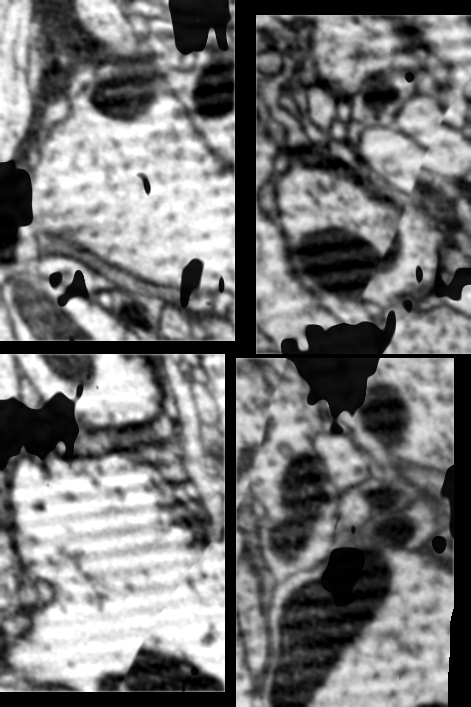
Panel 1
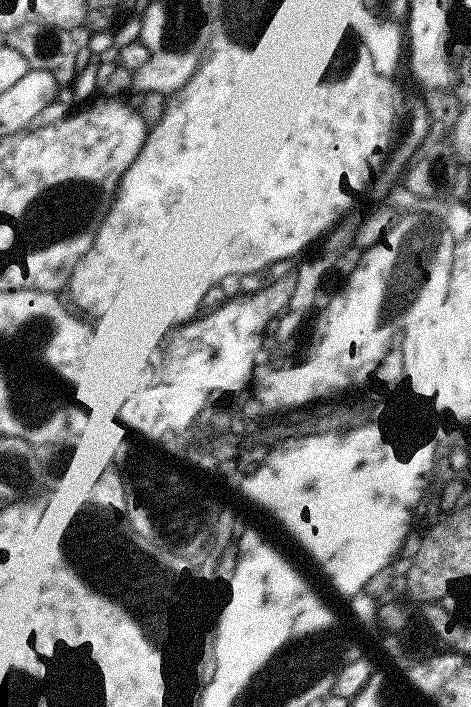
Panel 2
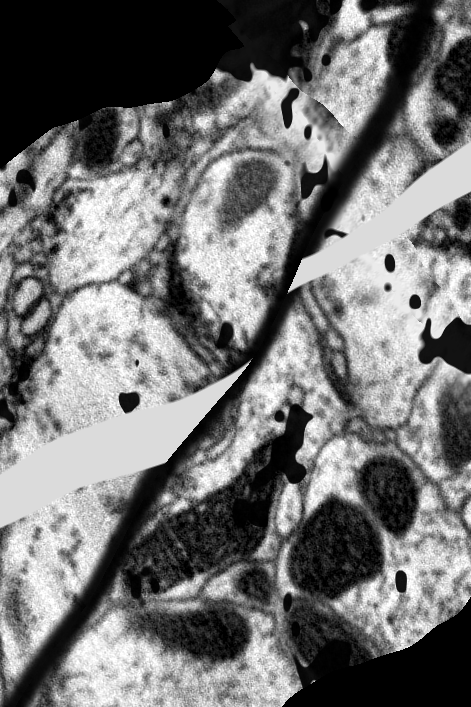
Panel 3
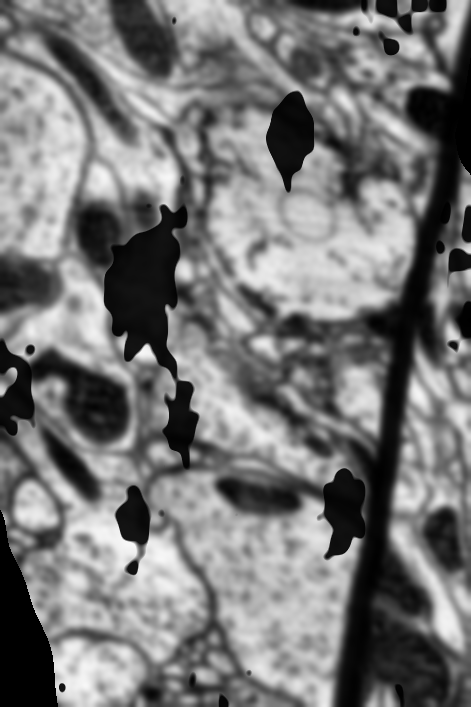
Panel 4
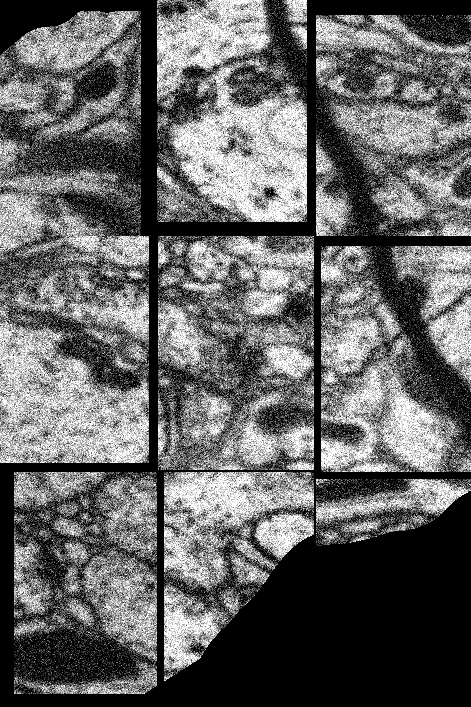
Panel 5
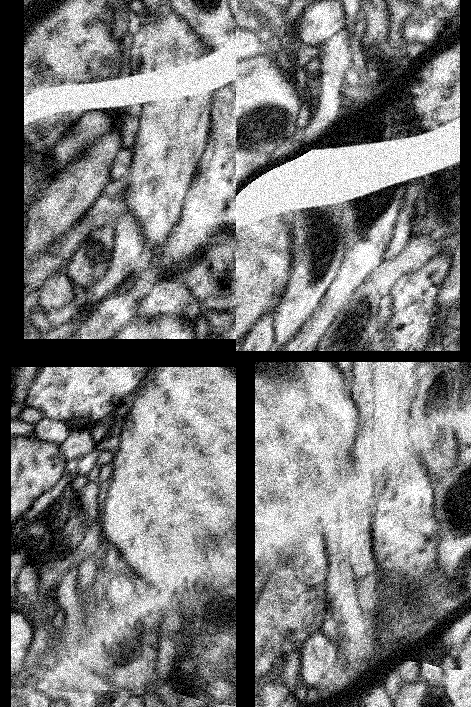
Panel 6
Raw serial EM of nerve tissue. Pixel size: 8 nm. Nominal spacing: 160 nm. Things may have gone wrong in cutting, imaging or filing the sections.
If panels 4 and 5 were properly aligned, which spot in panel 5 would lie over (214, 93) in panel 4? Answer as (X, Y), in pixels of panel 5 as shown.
(405, 163)

